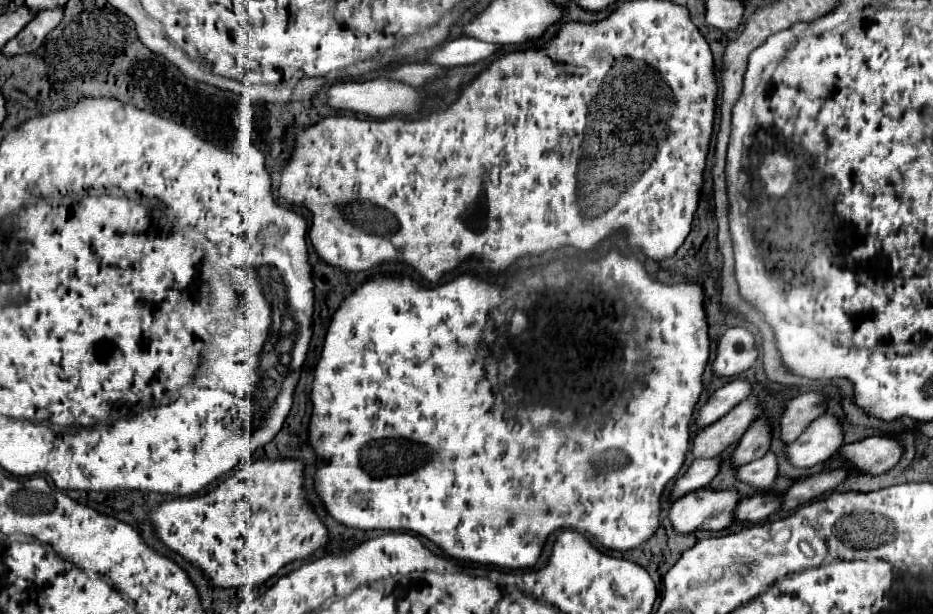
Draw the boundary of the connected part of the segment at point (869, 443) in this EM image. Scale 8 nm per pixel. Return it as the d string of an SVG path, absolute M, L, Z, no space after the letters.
M871 436L855 444L845 444L839 450L847 464L857 466L859 472L865 474L883 474L891 470L903 452L903 444L891 436Z

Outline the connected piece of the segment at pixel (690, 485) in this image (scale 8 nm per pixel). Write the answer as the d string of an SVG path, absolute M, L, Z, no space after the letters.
M715 456L715 458L699 458L691 464L691 468L685 472L685 476L681 476L677 482L675 482L675 488L673 488L673 498L681 498L683 494L687 492L693 492L697 488L703 488L707 486L719 472L721 468L721 456Z

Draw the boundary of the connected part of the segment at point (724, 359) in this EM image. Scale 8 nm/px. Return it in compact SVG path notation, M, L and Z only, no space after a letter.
M729 328L719 342L713 370L719 376L737 376L753 366L757 354L759 352L755 348L755 336L747 328Z

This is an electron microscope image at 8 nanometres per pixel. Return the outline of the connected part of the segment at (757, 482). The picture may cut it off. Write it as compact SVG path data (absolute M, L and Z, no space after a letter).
M767 452L763 458L741 466L737 478L755 488L771 488L777 478L777 456L773 452Z

